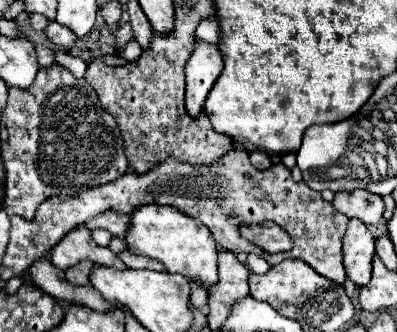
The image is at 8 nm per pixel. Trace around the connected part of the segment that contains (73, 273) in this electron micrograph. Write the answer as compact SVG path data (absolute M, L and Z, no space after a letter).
M79 262L79 264L75 264L75 266L65 270L65 280L69 284L73 284L73 286L87 286L91 268L93 268L91 262Z

